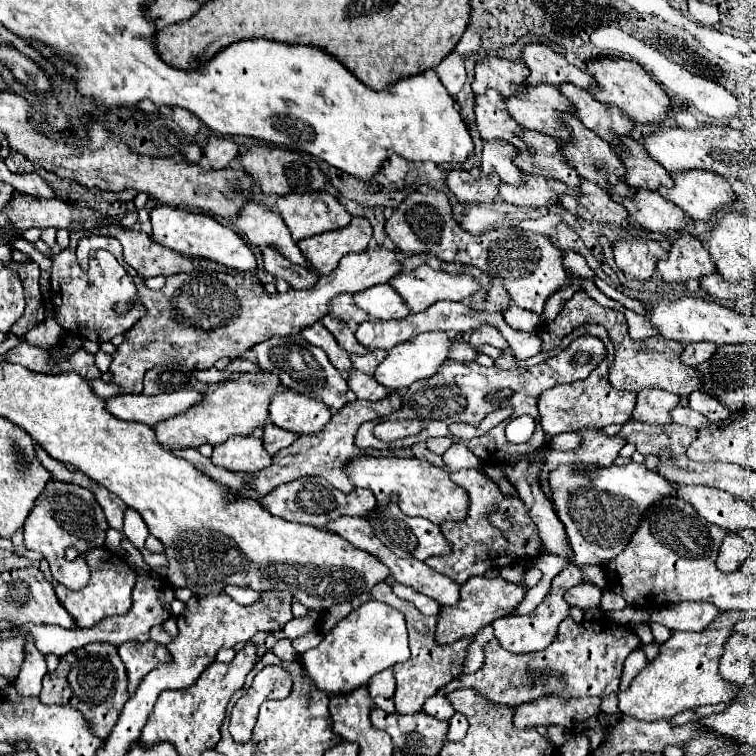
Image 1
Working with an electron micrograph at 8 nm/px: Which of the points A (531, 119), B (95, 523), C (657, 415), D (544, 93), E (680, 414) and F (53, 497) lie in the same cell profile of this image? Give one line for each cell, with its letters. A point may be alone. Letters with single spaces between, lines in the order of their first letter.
A D
B F
C
E

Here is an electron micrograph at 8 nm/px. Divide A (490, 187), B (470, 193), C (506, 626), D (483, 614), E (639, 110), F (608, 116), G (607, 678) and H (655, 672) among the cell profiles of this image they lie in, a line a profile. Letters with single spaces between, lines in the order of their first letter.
A B
C
D
E
F
G
H

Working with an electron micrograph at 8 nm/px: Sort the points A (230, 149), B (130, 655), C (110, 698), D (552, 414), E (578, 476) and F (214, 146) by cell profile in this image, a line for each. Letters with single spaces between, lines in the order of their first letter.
A F
B
C
D
E

